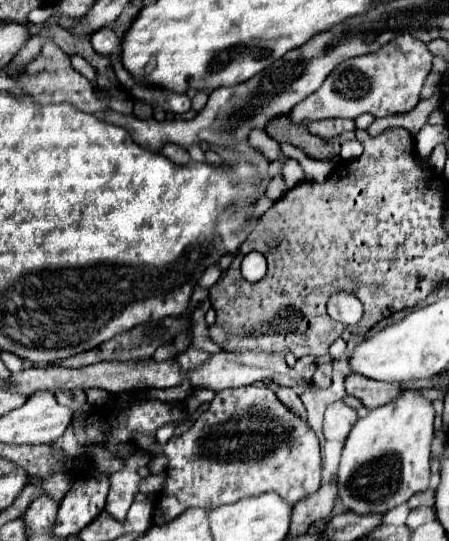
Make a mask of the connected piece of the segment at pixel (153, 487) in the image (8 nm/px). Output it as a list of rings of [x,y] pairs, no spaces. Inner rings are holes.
[[[162,471],[158,475],[148,475],[146,479],[142,479],[140,491],[142,493],[158,493],[164,485],[166,485],[166,471]]]

